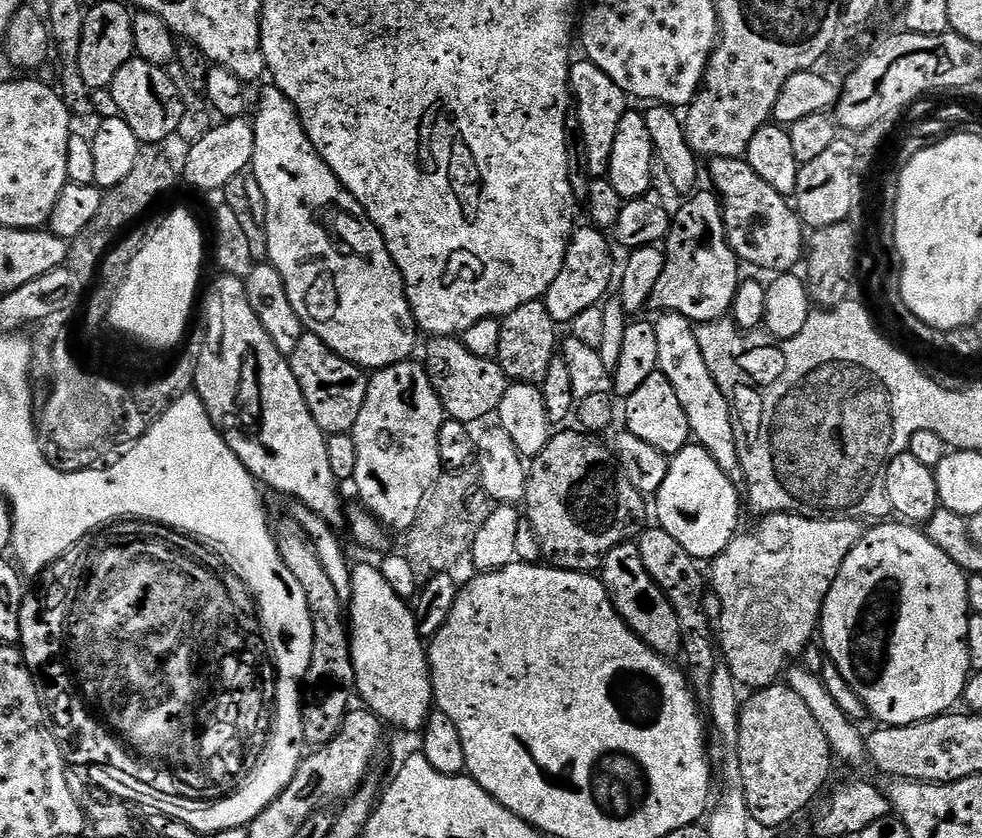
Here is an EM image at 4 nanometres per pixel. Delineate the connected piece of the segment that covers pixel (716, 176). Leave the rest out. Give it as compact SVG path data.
M718 158L707 165L712 175L711 187L714 189L724 209L724 230L728 234L728 244L745 265L753 264L756 268L765 268L771 274L788 274L796 263L801 263L806 252L806 228L801 224L796 209L774 186L762 182L758 174L744 158Z

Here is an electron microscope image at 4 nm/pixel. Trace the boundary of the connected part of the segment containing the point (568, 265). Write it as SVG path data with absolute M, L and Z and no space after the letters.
M595 226L587 227L577 227L573 231L568 241L566 258L562 262L562 270L558 270L558 278L550 282L550 286L542 297L546 310L550 310L550 318L560 326L568 326L578 314L599 305L609 295L607 294L608 287L611 284L613 287L614 284L614 272L612 276L613 245L601 229Z

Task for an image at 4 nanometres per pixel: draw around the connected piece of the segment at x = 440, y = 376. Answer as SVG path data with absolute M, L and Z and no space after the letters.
M434 336L427 342L429 343L428 349L424 352L422 363L445 413L451 419L461 420L463 424L469 426L475 425L475 420L486 419L491 412L493 415L499 409L502 394L506 394L510 383L507 374L500 369L499 363L495 359L487 360L486 358L478 358L476 354L470 354L470 350L466 350L463 339L455 336Z

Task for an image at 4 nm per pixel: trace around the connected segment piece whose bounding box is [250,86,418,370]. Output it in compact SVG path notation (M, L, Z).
M274 86L267 87L260 92L260 101L256 104L256 118L254 117L251 121L254 132L254 152L250 170L257 178L263 197L266 198L266 216L263 228L268 239L268 259L275 275L279 276L280 281L286 286L290 306L294 306L298 318L303 322L307 331L322 338L322 342L326 342L326 346L330 346L330 350L334 350L342 358L346 358L350 363L356 364L362 369L379 370L405 363L411 357L408 355L416 348L418 329L416 320L412 316L412 308L408 305L408 299L404 293L404 280L396 269L395 262L392 261L392 255L388 253L386 242L380 231L372 224L371 218L364 213L363 206L343 188L340 180L330 170L330 166L326 166L326 162L314 150L306 130L300 124L300 116L296 113L296 107L292 105L290 98L286 98L286 94L282 94L282 90L278 90Z

